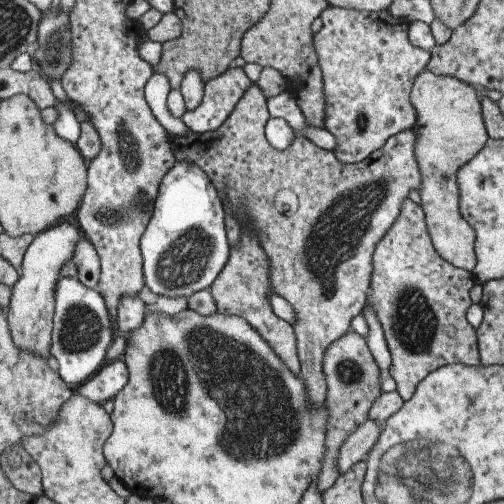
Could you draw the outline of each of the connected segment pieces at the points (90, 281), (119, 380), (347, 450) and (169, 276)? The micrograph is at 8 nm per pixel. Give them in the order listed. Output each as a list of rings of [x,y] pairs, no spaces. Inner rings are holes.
[[[86,236],[75,246],[72,262],[78,270],[78,280],[91,289],[96,289],[101,273],[99,254]]]
[[[116,359],[112,362],[106,362],[104,366],[88,379],[86,383],[73,388],[74,395],[80,395],[88,400],[94,401],[96,404],[104,405],[107,400],[112,400],[126,386],[129,379],[129,372],[123,359]]]
[[[366,419],[355,431],[352,431],[343,442],[337,457],[339,474],[350,470],[357,462],[365,460],[370,449],[379,439],[384,422]]]
[[[176,161],[162,179],[151,219],[139,240],[145,285],[154,296],[188,298],[211,286],[231,251],[225,218],[223,202],[206,173],[198,165]]]

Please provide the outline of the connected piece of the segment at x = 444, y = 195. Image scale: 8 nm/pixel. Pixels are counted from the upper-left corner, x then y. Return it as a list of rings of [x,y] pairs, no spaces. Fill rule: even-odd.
[[[430,70],[421,72],[414,80],[410,102],[417,112],[412,130],[416,135],[415,155],[421,172],[419,194],[427,231],[436,252],[444,260],[453,267],[472,272],[477,263],[474,250],[476,233],[459,211],[457,172],[480,152],[489,139],[481,102],[472,85],[453,76],[436,76]]]

